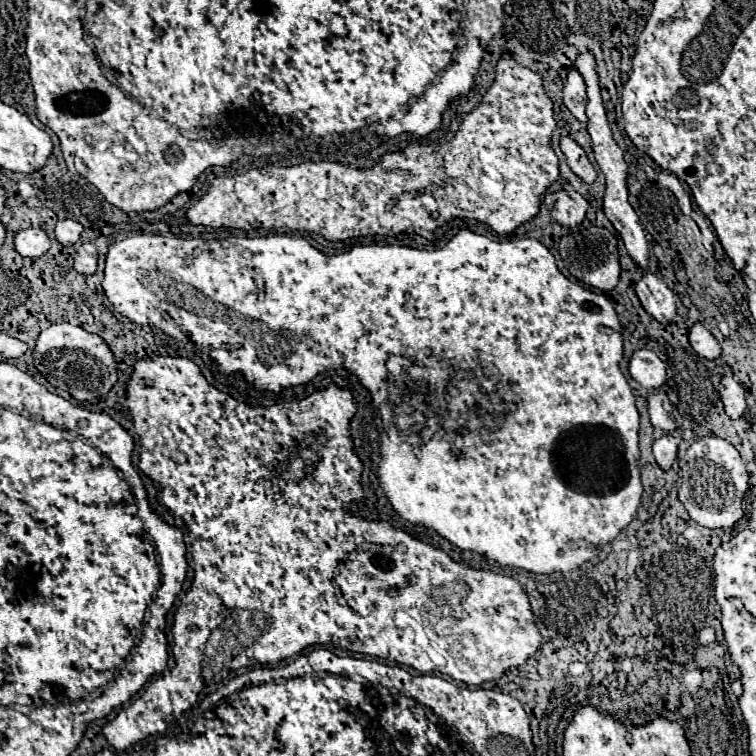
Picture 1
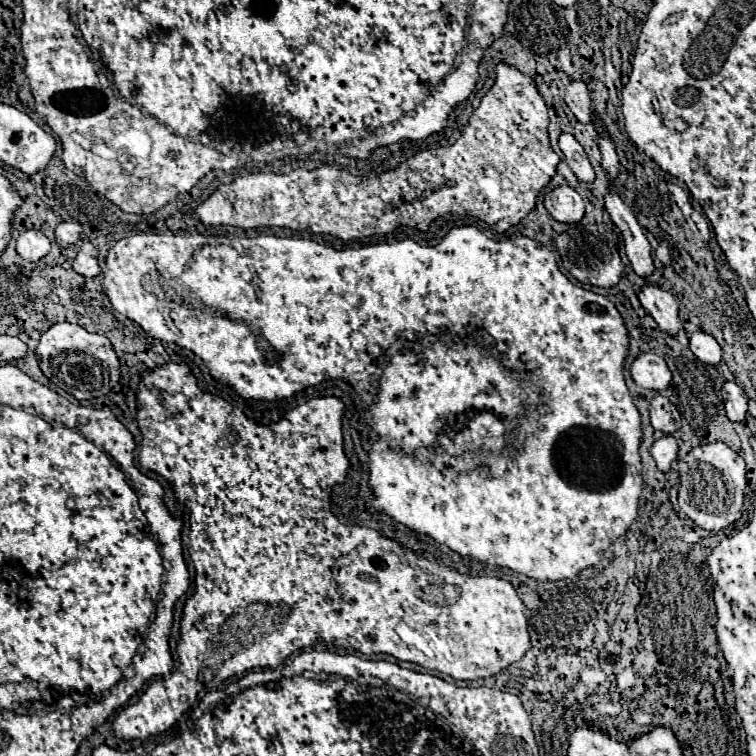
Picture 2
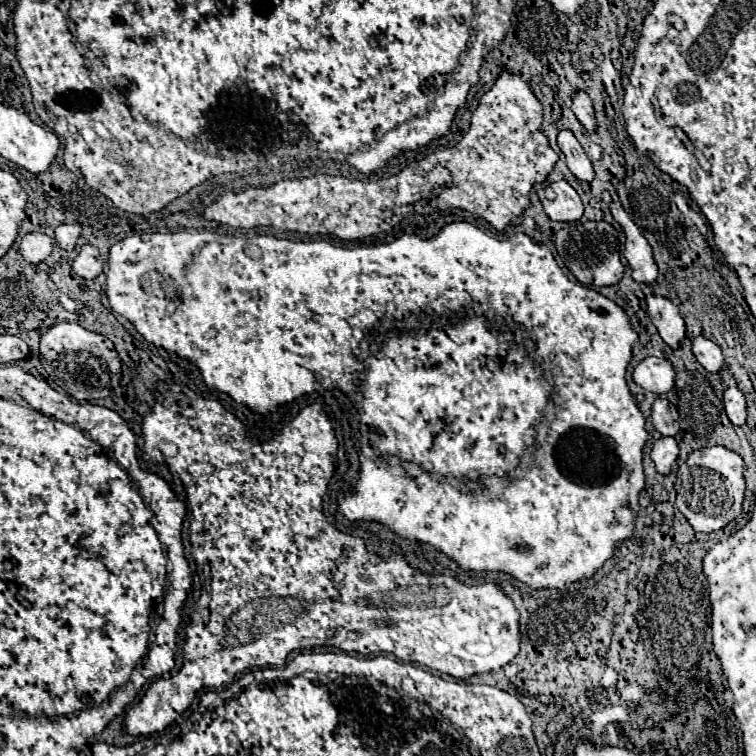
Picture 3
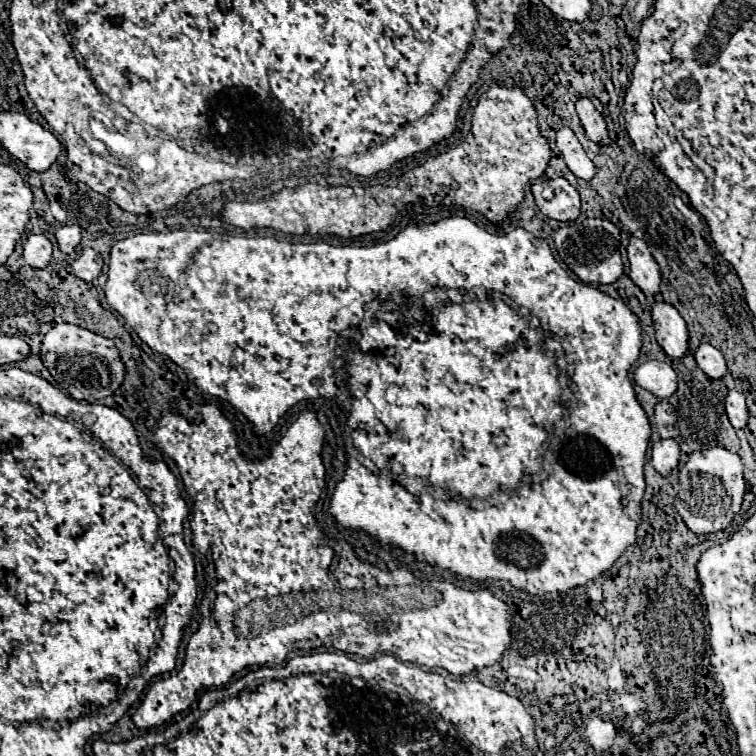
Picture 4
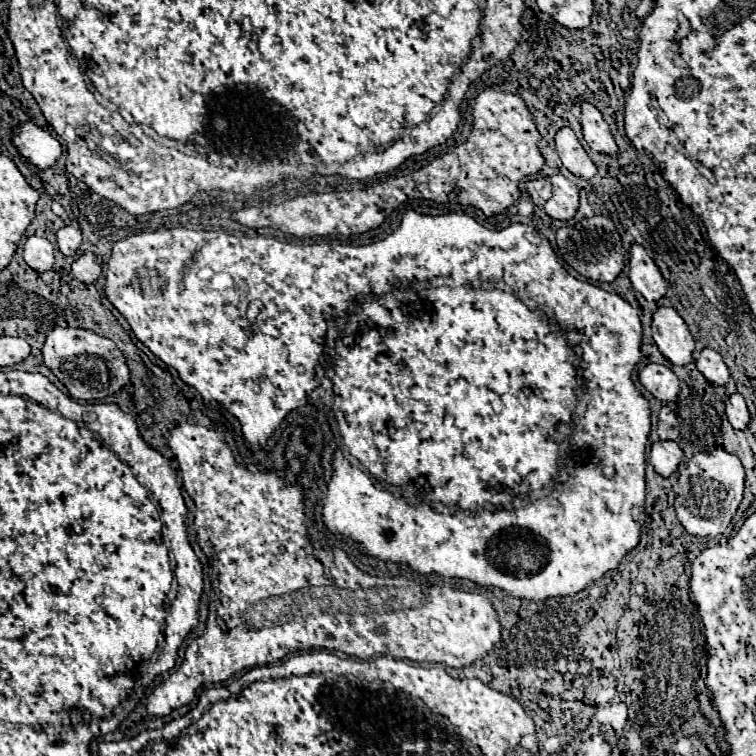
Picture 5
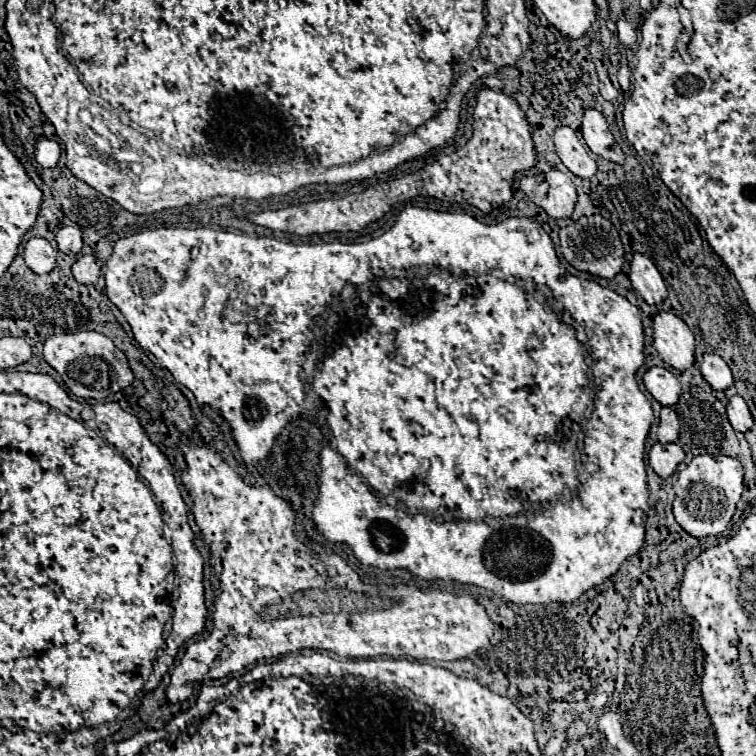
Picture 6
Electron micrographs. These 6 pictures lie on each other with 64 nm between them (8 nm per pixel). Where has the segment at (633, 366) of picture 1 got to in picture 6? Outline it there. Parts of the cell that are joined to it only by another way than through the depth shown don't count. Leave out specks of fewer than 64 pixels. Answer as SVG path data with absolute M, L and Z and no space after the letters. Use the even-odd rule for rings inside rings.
M652 366L644 374L644 386L662 406L674 406L682 392L678 378L662 366Z

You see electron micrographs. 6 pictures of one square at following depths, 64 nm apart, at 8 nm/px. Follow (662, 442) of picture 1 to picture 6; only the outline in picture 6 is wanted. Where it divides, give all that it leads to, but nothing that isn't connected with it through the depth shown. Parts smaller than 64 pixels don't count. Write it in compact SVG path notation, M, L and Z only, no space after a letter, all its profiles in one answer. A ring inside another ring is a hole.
M656 442L648 454L648 464L662 478L668 478L676 472L678 464L684 460L684 452L678 444L660 444Z

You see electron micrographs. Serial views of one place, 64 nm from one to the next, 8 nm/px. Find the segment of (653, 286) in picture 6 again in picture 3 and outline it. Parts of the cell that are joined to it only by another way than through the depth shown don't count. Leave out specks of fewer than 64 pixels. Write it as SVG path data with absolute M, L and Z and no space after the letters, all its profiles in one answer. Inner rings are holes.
M612 202L610 210L612 210L614 220L622 226L622 230L626 234L626 252L624 252L624 256L626 256L630 268L632 268L632 278L638 280L638 282L654 284L654 280L658 276L658 268L654 264L650 244L646 242L640 228L634 224L634 220L622 208L620 202Z

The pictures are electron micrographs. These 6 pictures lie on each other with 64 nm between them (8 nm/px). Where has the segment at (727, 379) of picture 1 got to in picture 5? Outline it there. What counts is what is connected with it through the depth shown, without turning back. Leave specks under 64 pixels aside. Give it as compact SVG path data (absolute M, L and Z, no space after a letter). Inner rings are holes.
M734 392L728 402L726 402L726 416L732 424L734 430L744 430L750 422L750 414L748 414L748 408L746 408L746 402L742 398L742 394Z

